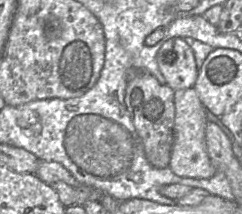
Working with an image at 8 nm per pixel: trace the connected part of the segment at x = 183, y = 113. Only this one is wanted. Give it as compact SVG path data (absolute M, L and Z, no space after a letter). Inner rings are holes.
M194 88L174 91L175 120L174 142L169 168L180 177L211 178L216 172L206 149L205 130L208 113Z

